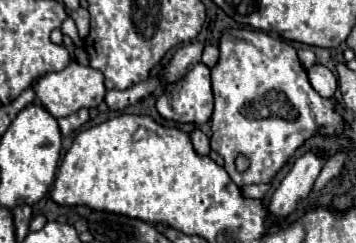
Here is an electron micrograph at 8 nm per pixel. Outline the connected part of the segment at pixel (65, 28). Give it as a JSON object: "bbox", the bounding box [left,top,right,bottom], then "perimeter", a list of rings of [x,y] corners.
{"bbox":[61,17,84,47],"perimeter":[[[67,17],[66,20],[63,22],[63,24],[61,25],[61,31],[63,34],[67,34],[70,38],[72,38],[76,47],[84,45],[83,40],[81,40],[78,35],[75,22],[71,17]]]}

